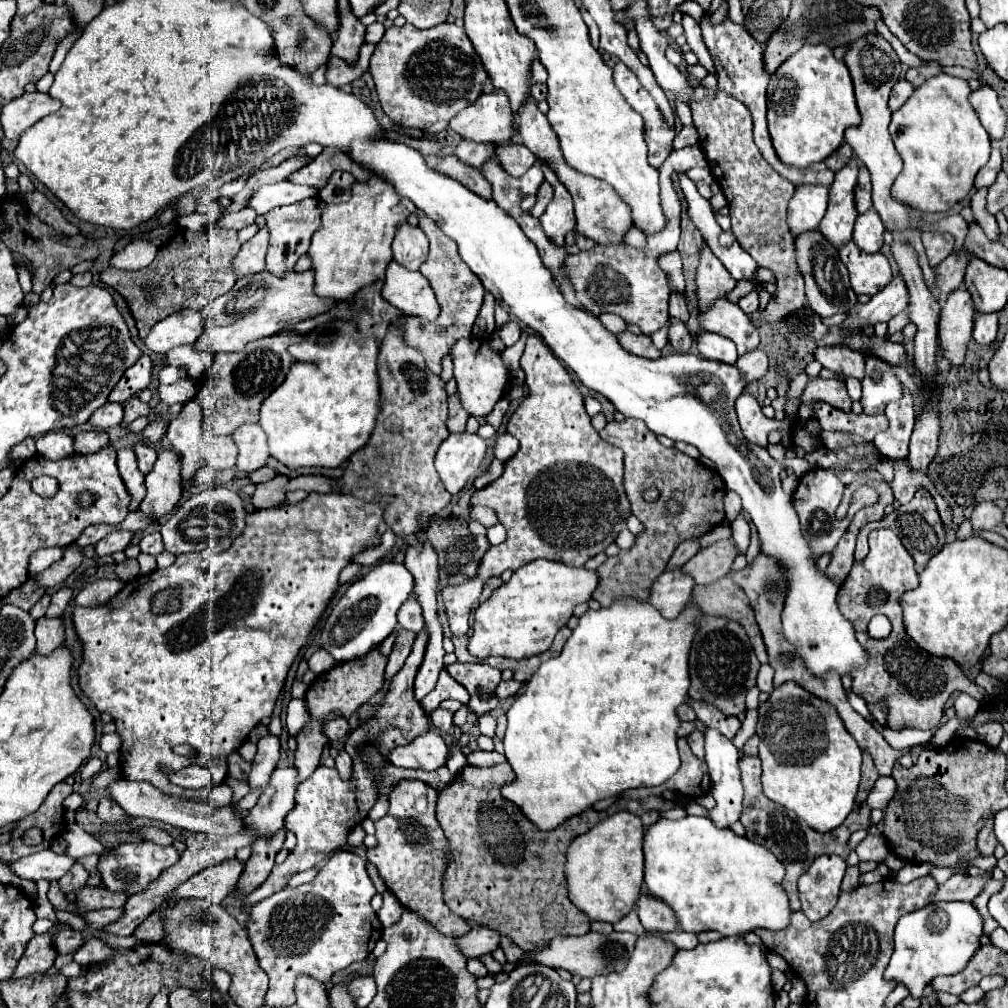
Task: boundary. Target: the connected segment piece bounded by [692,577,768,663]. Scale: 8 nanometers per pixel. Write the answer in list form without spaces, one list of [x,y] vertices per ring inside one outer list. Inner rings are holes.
[[[730,577],[718,579],[710,585],[696,585],[692,591],[692,603],[696,603],[704,615],[722,615],[738,621],[746,629],[758,661],[768,661],[758,623],[754,619],[754,611],[744,591]]]

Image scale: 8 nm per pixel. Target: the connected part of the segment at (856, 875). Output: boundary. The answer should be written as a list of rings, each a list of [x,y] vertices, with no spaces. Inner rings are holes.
[[[848,867],[846,875],[844,875],[844,881],[842,881],[842,891],[856,889],[858,885],[860,885],[860,871],[858,871],[858,867]]]

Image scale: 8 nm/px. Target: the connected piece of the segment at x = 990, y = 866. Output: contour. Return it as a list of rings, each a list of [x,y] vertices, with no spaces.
[[[994,855],[987,857],[979,857],[970,863],[968,863],[968,868],[978,867],[982,870],[993,870],[997,866],[997,859]]]

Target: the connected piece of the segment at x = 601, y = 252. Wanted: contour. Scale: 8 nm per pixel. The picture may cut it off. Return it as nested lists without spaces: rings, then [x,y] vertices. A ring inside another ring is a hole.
[[[690,145],[684,149],[676,149],[658,169],[660,173],[660,203],[662,213],[666,217],[666,227],[654,235],[646,235],[644,247],[630,247],[626,243],[620,245],[596,245],[590,251],[580,251],[576,255],[568,255],[562,263],[566,277],[570,279],[578,303],[590,311],[592,315],[616,313],[626,323],[638,325],[644,335],[652,335],[662,325],[668,323],[668,301],[670,287],[666,283],[666,275],[658,267],[658,257],[676,251],[680,237],[680,199],[672,185],[672,175],[680,169],[690,169],[692,165],[706,165],[704,153],[700,145]]]

